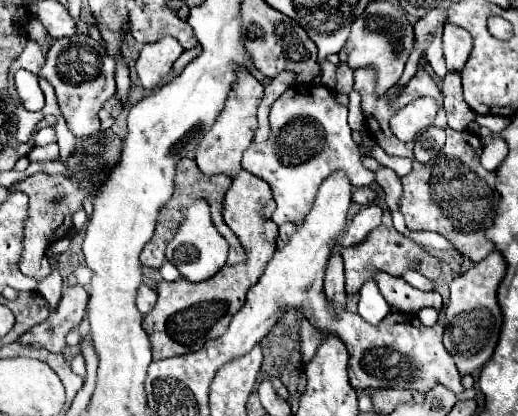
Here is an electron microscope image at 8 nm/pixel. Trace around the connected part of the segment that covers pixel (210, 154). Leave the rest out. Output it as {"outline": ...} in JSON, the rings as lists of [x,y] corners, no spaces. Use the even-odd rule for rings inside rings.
{"outline":[[[241,72],[235,88],[229,94],[229,100],[223,112],[219,114],[217,122],[205,134],[203,142],[195,150],[195,162],[203,174],[207,176],[225,174],[229,178],[235,178],[237,172],[241,172],[241,156],[251,144],[255,130],[257,130],[257,106],[261,98],[263,98],[263,84],[255,80],[249,72]]]}

